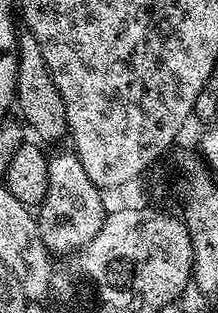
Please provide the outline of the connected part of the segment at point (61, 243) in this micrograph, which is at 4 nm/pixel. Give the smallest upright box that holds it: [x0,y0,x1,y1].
[37,151,109,255]

